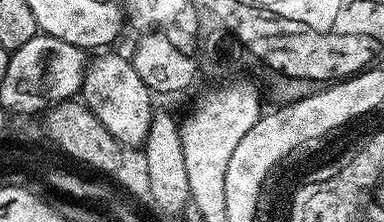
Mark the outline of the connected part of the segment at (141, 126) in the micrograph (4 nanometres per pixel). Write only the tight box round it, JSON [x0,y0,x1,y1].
[82,55,154,149]

